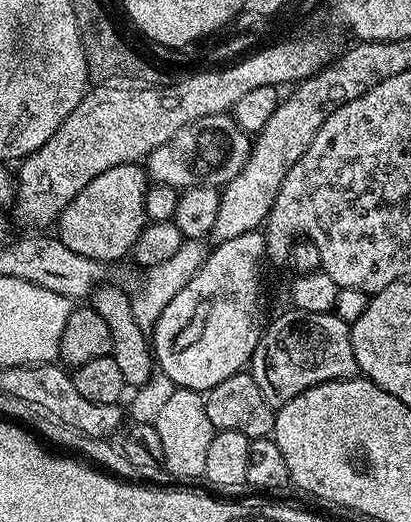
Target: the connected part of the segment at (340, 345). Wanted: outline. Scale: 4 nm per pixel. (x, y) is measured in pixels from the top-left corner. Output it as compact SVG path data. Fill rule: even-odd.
M287 311L281 316L274 317L273 320L271 317L250 361L250 371L254 382L258 382L258 390L262 390L268 403L273 406L290 402L294 398L298 398L298 394L319 384L335 380L351 380L360 372L358 362L354 358L351 327L342 318L338 318L335 311L322 314Z

